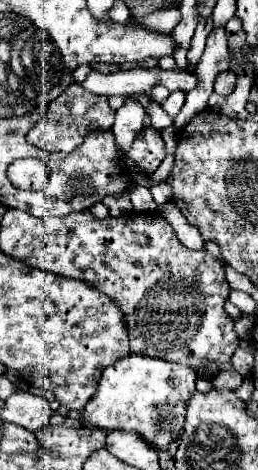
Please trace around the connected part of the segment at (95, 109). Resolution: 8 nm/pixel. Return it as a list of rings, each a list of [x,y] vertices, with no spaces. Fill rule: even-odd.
[[[79,83],[69,85],[53,103],[49,103],[47,115],[41,123],[37,123],[29,133],[27,133],[27,141],[45,149],[45,151],[63,151],[69,153],[73,151],[77,145],[83,143],[83,139],[89,133],[89,123],[97,123],[103,131],[113,127],[115,121],[115,111],[109,107],[107,97],[99,97],[99,95],[91,95],[87,93]]]

